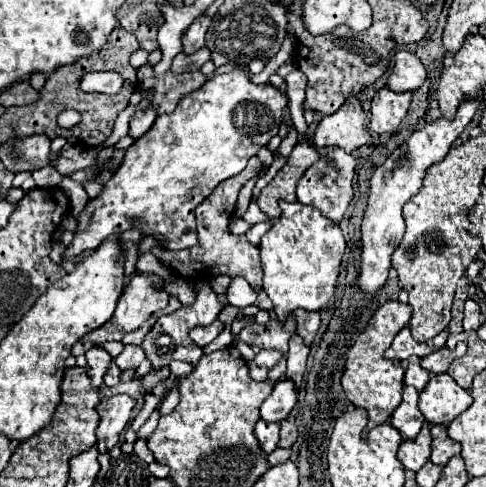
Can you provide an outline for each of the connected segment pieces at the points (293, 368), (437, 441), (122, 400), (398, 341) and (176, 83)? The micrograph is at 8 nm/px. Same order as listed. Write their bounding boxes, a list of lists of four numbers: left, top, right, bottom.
[[286,334,308,386],[430,426,460,466],[96,394,136,452],[384,328,436,360],[137,64,206,114]]

